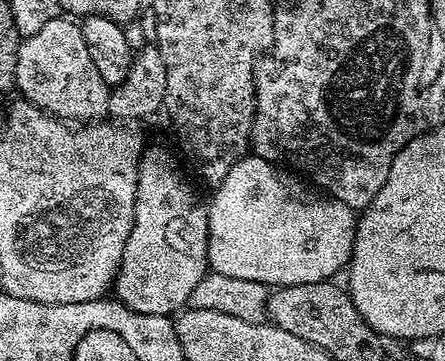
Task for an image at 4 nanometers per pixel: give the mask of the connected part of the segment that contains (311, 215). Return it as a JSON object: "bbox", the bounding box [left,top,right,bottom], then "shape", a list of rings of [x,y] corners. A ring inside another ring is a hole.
{"bbox":[207,155,358,287],"shape":[[[246,155],[227,171],[220,185],[216,186],[213,202],[209,201],[207,205],[208,268],[212,272],[231,279],[253,280],[266,287],[280,287],[327,281],[336,278],[336,273],[348,266],[353,257],[358,214],[347,207],[347,203],[322,195],[304,180],[296,181],[288,175],[293,176],[274,162],[264,161],[260,155]]]}

